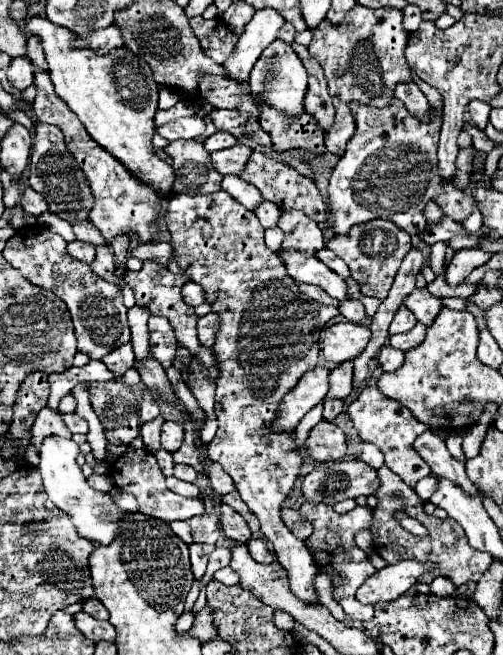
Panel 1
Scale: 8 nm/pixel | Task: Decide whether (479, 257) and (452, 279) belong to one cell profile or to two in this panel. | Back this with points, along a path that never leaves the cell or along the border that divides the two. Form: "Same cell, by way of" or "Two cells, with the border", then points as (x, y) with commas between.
Same cell, by way of (465, 265)

